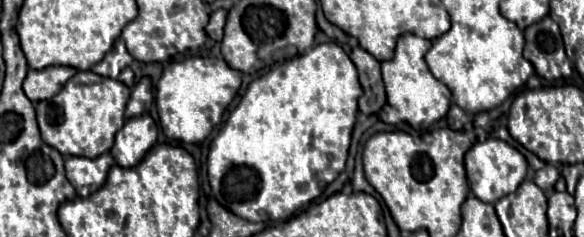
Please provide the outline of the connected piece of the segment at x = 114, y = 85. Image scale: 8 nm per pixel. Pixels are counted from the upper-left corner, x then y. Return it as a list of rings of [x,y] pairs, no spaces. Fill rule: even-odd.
[[[78,71],[66,81],[56,97],[34,105],[42,139],[64,157],[78,155],[94,159],[112,149],[114,135],[124,125],[124,105],[128,103],[128,97],[130,87],[122,81],[100,77],[94,71]]]

